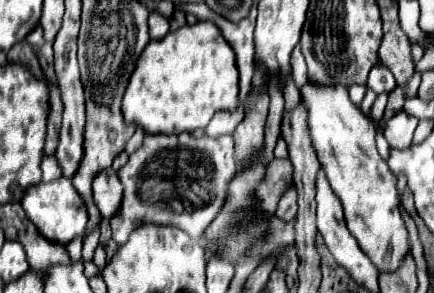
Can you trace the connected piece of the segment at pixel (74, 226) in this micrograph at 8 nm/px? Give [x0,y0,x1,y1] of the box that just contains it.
[21,176,89,244]

